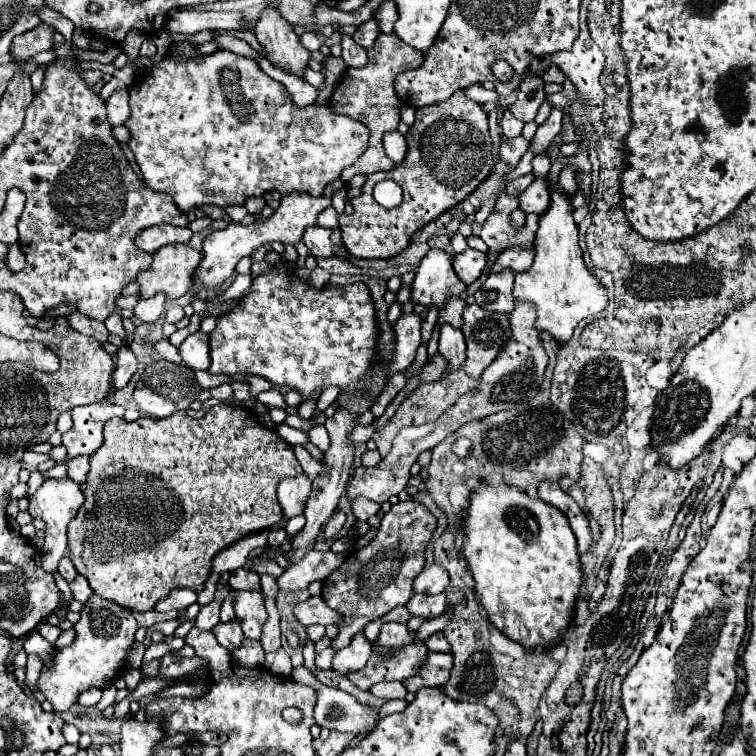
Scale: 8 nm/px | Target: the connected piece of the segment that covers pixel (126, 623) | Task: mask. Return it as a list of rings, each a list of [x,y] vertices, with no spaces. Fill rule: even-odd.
[[[93,593],[87,603],[83,605],[81,619],[75,623],[77,639],[63,649],[55,649],[51,655],[51,665],[45,665],[41,669],[41,677],[37,681],[39,691],[45,695],[45,699],[53,705],[57,713],[63,713],[71,709],[71,705],[77,703],[77,697],[81,691],[89,687],[107,687],[113,683],[115,675],[119,675],[125,655],[135,641],[135,617],[129,609],[107,603],[107,599],[101,599],[101,595]]]

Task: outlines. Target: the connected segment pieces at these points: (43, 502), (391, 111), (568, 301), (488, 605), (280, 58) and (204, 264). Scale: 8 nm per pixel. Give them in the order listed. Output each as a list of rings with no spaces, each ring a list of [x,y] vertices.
[[[69,477],[65,479],[47,479],[37,491],[35,495],[29,497],[29,513],[31,517],[39,517],[45,521],[45,545],[43,545],[43,567],[45,571],[49,571],[51,575],[55,573],[57,569],[57,563],[59,559],[67,553],[67,525],[69,521],[77,515],[79,507],[83,505],[83,493],[81,493],[81,487],[71,481]]]
[[[393,31],[391,35],[377,35],[375,43],[371,49],[367,49],[367,65],[361,69],[347,69],[343,73],[343,77],[339,79],[339,85],[335,87],[329,107],[335,113],[347,115],[355,121],[361,121],[367,129],[369,129],[369,147],[367,151],[361,155],[361,159],[357,159],[355,165],[345,168],[340,178],[344,183],[351,180],[351,177],[363,173],[363,175],[371,175],[377,171],[391,171],[395,167],[395,163],[387,157],[385,149],[383,149],[383,135],[387,131],[395,131],[399,125],[399,99],[393,93],[393,81],[399,73],[409,71],[409,69],[417,69],[423,63],[423,55],[421,51],[413,51],[413,47],[409,47],[407,43],[401,43],[401,39],[397,39],[397,33]]]
[[[551,191],[551,205],[547,213],[539,219],[535,243],[537,251],[531,269],[515,273],[513,297],[517,301],[533,303],[537,311],[533,327],[537,327],[537,331],[547,331],[559,345],[565,345],[581,319],[593,317],[607,307],[609,295],[597,277],[585,267],[583,251],[577,243],[577,225],[573,221],[571,201],[555,191]]]
[[[479,481],[479,487],[469,495],[469,507],[461,519],[461,531],[465,537],[463,555],[473,575],[475,591],[481,595],[481,607],[487,611],[487,619],[503,635],[527,649],[537,645],[553,647],[569,627],[569,617],[577,605],[581,587],[577,541],[565,513],[537,497],[529,497],[513,485]]]
[[[265,7],[259,13],[255,35],[261,47],[269,51],[269,61],[273,65],[293,75],[303,75],[311,53],[301,45],[299,35],[289,23],[285,23],[285,19],[281,19],[281,15],[277,15],[277,11],[269,11],[269,7]]]
[[[305,193],[283,195],[279,209],[275,209],[271,217],[267,217],[267,219],[259,217],[257,223],[247,225],[247,227],[239,225],[239,223],[231,223],[231,225],[227,225],[221,231],[213,231],[203,241],[203,261],[197,267],[197,271],[195,271],[195,279],[199,279],[203,283],[203,287],[213,289],[213,287],[221,285],[227,277],[231,277],[233,271],[235,271],[237,261],[241,257],[245,257],[245,255],[251,255],[253,249],[257,249],[259,245],[273,243],[273,241],[279,241],[279,243],[285,243],[285,245],[287,243],[295,245],[297,241],[301,241],[301,235],[303,235],[305,227],[315,225],[317,223],[317,215],[323,209],[327,209],[329,205],[331,205],[331,199],[325,197],[325,195],[319,195],[319,197],[305,195]]]

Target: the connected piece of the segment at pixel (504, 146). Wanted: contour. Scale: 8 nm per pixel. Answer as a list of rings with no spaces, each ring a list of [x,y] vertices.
[[[523,135],[513,137],[513,139],[503,139],[503,143],[499,147],[499,157],[501,157],[501,161],[505,161],[513,169],[513,167],[517,167],[521,155],[527,149],[529,149],[529,141]]]

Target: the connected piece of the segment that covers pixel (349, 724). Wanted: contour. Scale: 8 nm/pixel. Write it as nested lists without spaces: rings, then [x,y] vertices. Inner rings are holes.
[[[295,667],[293,679],[311,685],[317,691],[315,721],[319,727],[359,735],[361,731],[371,731],[377,725],[379,709],[365,707],[345,691],[323,685],[307,667]]]

